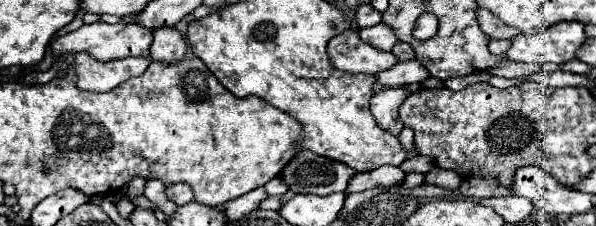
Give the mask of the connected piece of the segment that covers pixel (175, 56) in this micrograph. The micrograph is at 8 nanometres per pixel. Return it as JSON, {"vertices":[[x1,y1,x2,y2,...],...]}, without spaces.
{"vertices":[[176,28,154,30,154,42,150,46,150,60,162,64,176,64,184,60,186,42]]}

